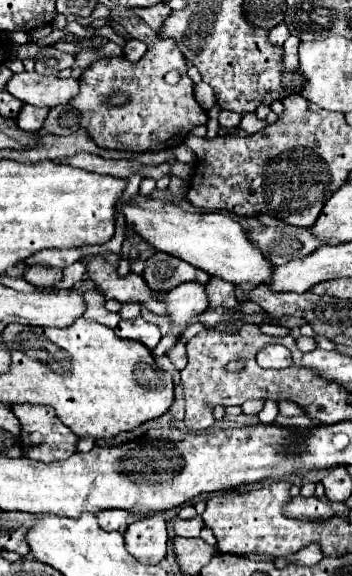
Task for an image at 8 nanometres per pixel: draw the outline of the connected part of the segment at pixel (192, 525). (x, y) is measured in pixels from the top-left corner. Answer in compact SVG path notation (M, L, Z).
M200 516L192 518L192 520L176 520L174 522L174 532L178 536L188 536L188 538L198 538L200 536L200 530L204 528L204 522Z

